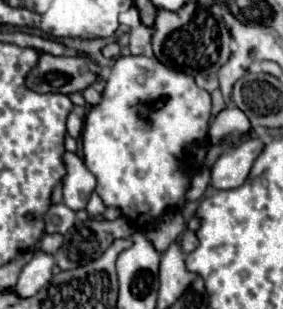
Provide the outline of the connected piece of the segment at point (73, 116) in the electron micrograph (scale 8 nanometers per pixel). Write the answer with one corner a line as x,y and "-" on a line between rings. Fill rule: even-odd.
74,106
74,110
68,116
68,134
74,140
78,140
80,134
82,134
82,128
84,128
84,108

